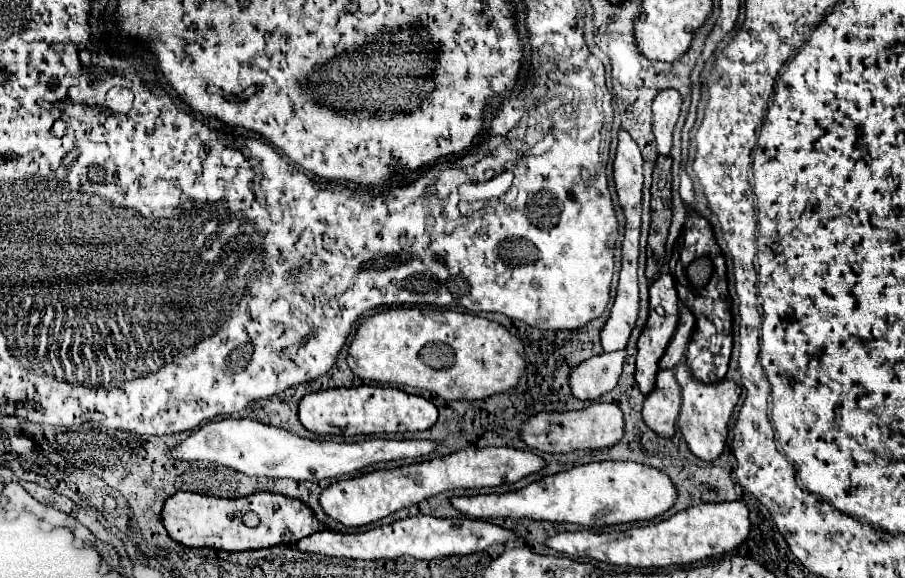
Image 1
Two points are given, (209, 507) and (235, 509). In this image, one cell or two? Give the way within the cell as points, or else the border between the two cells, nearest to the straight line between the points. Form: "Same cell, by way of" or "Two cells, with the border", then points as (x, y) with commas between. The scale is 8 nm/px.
Same cell, by way of (222, 508)

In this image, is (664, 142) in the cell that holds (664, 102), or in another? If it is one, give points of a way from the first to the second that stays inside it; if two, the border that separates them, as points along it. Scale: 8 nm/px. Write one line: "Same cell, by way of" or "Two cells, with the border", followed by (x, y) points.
Same cell, by way of (662, 122)

